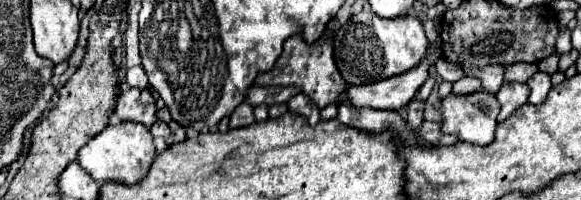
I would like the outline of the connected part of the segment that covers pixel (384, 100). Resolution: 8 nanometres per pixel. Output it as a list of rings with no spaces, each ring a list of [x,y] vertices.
[[[423,59],[423,65],[417,65],[415,69],[399,75],[399,77],[389,77],[371,85],[359,85],[359,87],[349,87],[347,89],[347,101],[355,105],[357,109],[369,107],[369,109],[393,109],[399,111],[405,107],[419,87],[427,79],[427,69],[433,61]]]

